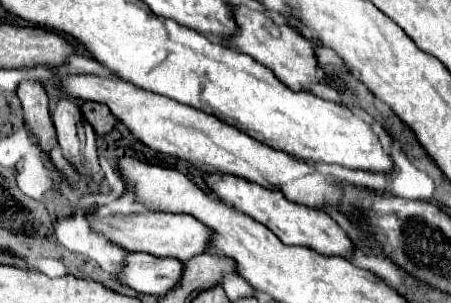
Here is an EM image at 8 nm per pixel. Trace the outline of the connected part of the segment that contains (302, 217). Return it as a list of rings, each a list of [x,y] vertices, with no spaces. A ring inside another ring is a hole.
[[[206,175],[206,183],[210,187],[212,193],[216,193],[224,203],[236,207],[238,211],[250,215],[252,219],[264,223],[266,227],[272,229],[272,233],[276,233],[286,245],[302,245],[302,247],[310,247],[322,255],[328,257],[344,257],[344,259],[352,259],[354,257],[354,243],[350,241],[348,233],[326,213],[306,207],[306,205],[298,205],[288,201],[280,191],[270,191],[266,187],[260,187],[256,183],[250,183],[246,179],[240,177],[232,177],[232,175]]]

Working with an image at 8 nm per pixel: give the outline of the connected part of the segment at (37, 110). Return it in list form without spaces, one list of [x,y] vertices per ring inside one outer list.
[[[24,79],[18,85],[18,97],[20,97],[24,117],[26,117],[30,131],[38,137],[40,147],[46,153],[50,153],[56,141],[54,141],[54,127],[50,121],[48,95],[46,95],[44,85],[38,79]]]

